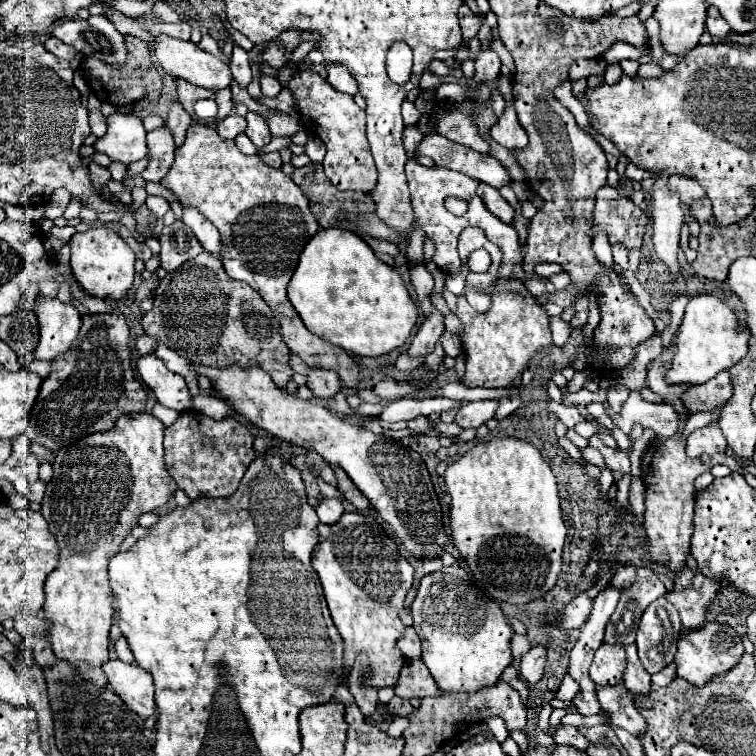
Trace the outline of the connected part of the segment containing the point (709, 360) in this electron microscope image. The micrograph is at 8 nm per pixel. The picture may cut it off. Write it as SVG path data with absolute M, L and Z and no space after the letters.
M696 295L686 305L686 315L678 327L678 351L666 371L668 383L700 385L712 379L718 371L730 369L748 351L750 329L742 319L716 295Z

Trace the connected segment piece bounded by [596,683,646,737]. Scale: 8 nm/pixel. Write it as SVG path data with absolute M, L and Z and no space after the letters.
M624 683L598 685L596 695L598 695L600 707L610 713L610 727L622 727L636 737L644 733L646 729L644 717L634 707L632 693L624 687Z

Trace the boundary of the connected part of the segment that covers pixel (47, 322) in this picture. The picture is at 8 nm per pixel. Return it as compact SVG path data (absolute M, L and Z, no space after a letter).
M44 297L36 301L36 315L40 323L40 343L36 347L36 359L54 361L66 355L82 327L80 313L74 305L64 305L56 297Z

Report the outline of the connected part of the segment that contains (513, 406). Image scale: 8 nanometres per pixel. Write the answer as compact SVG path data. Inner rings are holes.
M514 397L514 399L500 399L498 401L498 411L496 411L496 419L506 419L508 415L512 415L518 407L522 405L522 399L520 397Z

